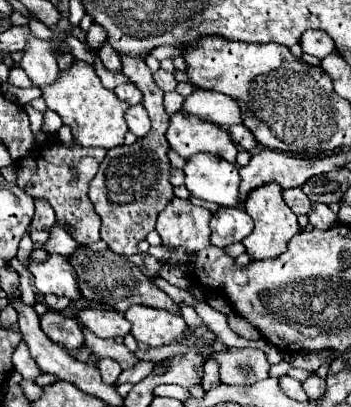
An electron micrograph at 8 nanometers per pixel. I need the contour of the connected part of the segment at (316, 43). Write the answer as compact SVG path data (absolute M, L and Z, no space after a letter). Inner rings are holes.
M317 29L305 31L305 33L301 35L301 47L303 47L305 53L315 55L315 57L319 57L319 59L327 57L327 55L333 53L333 49L335 49L331 37L329 37L325 31L321 31L321 29L319 29L319 31L317 31Z

